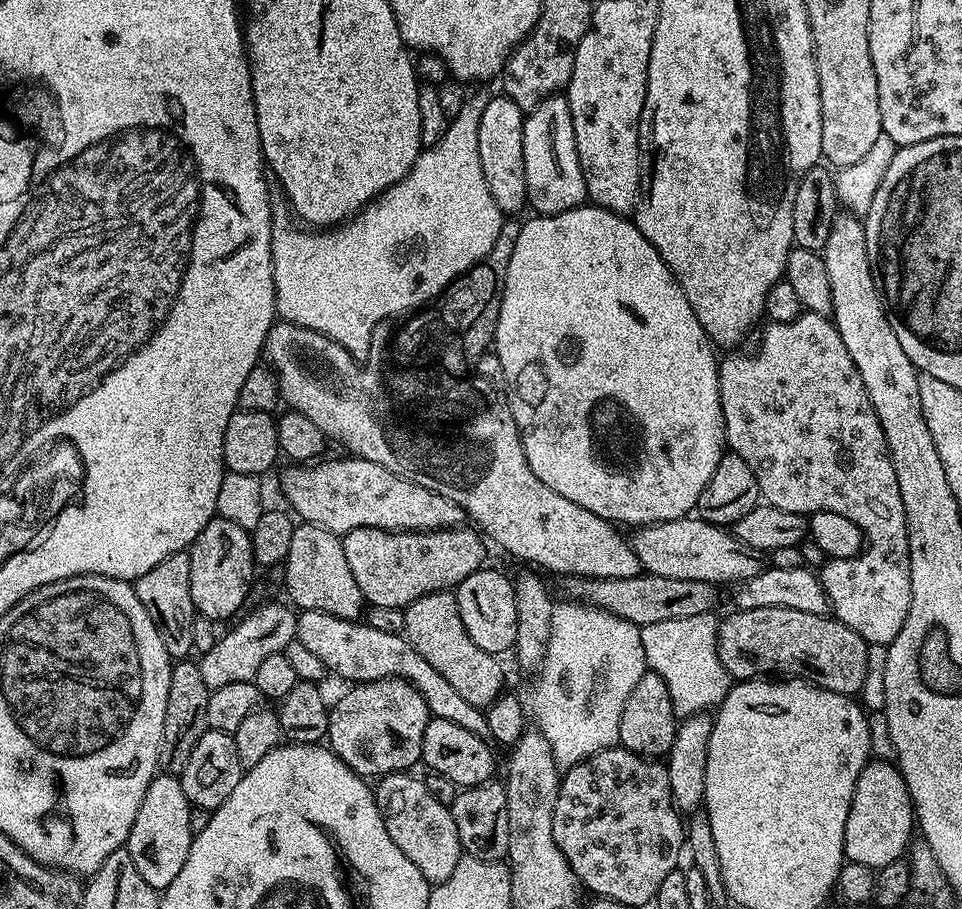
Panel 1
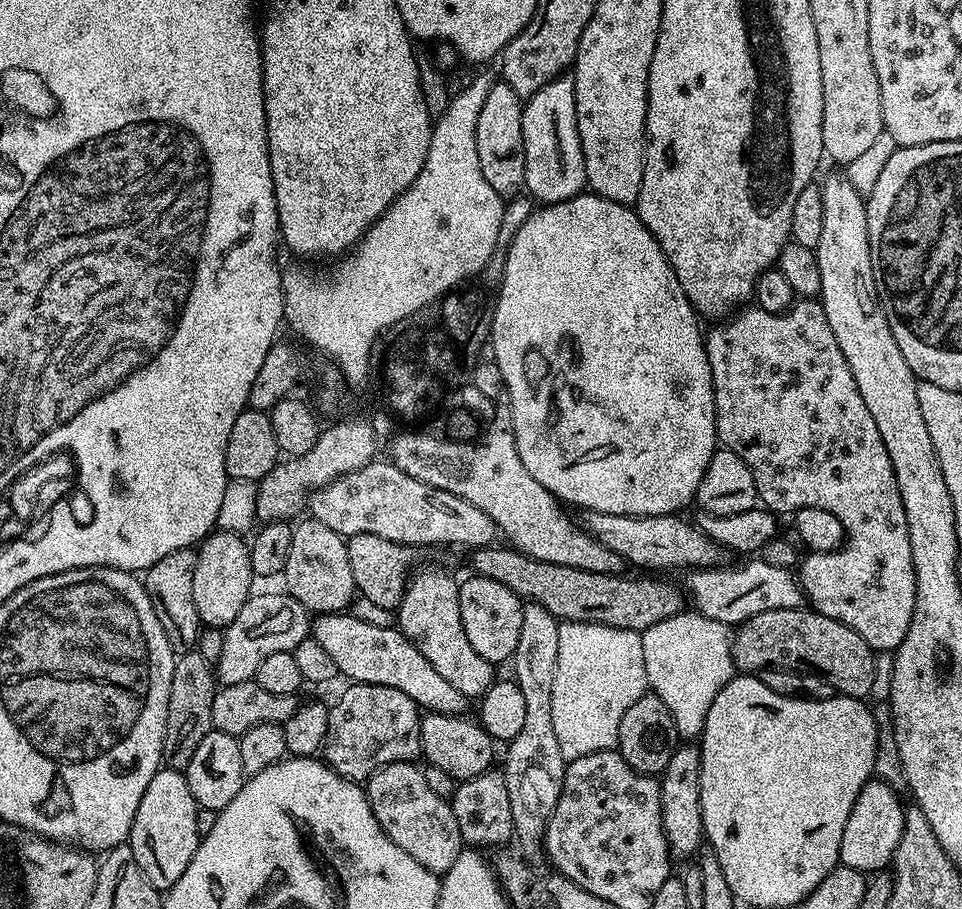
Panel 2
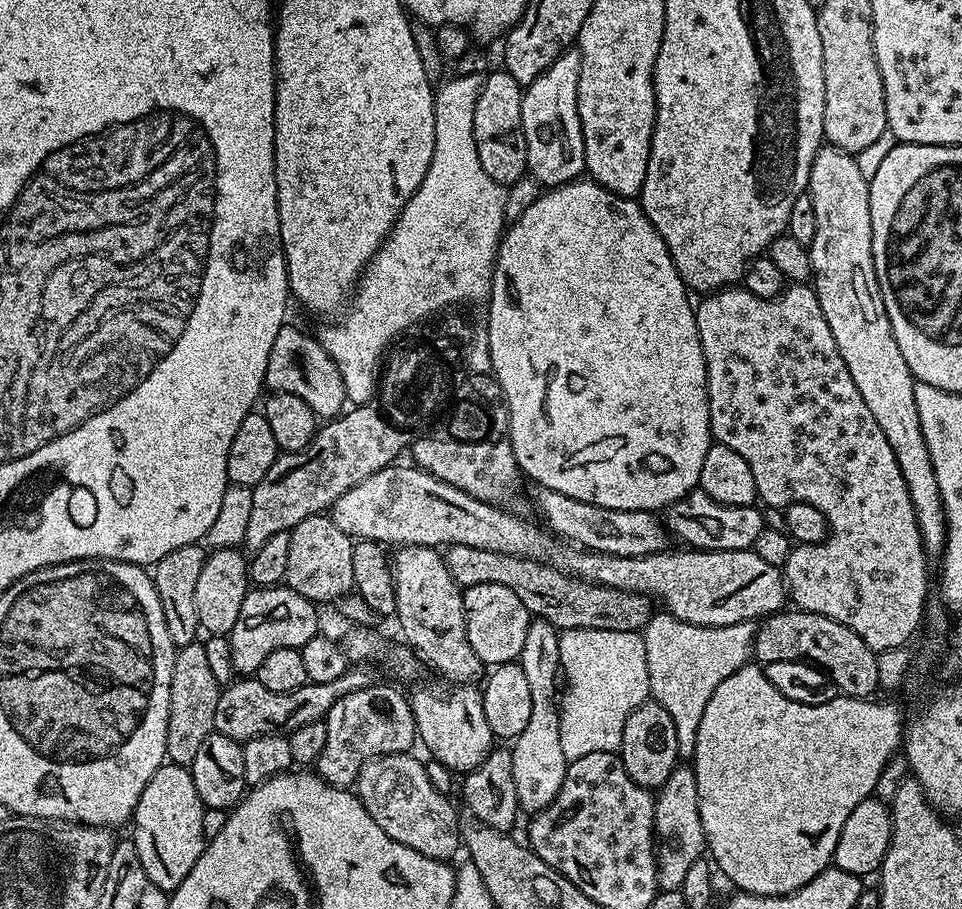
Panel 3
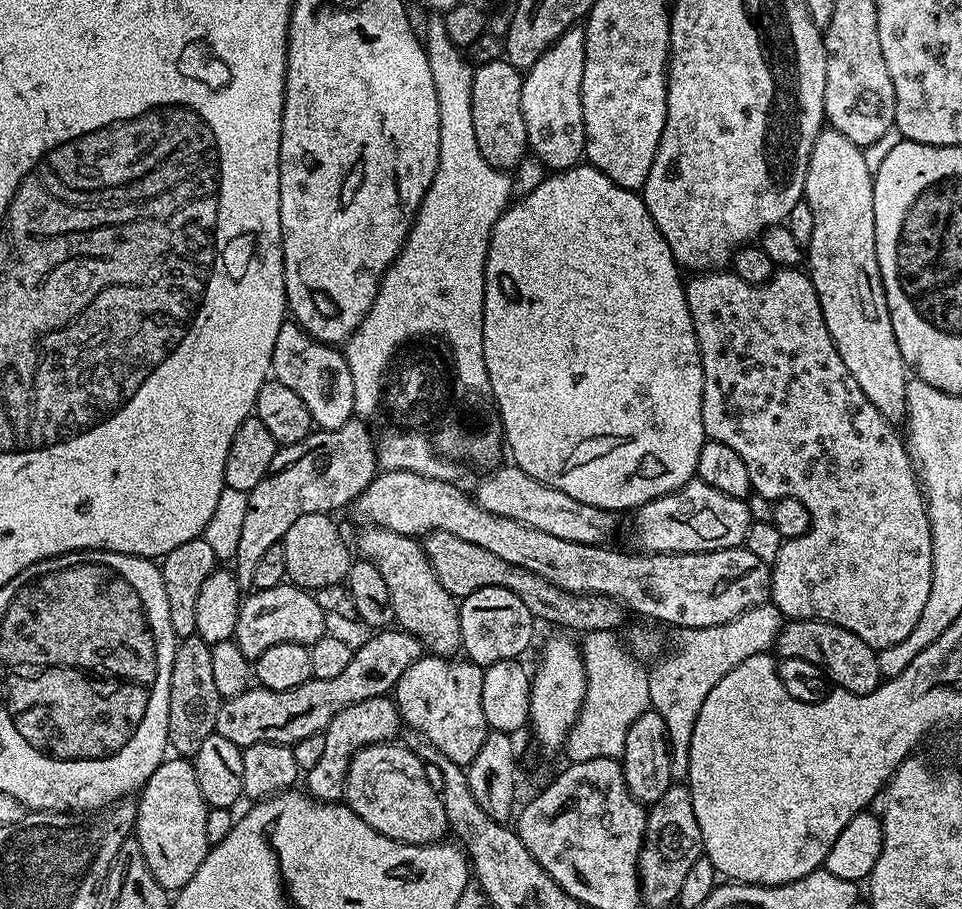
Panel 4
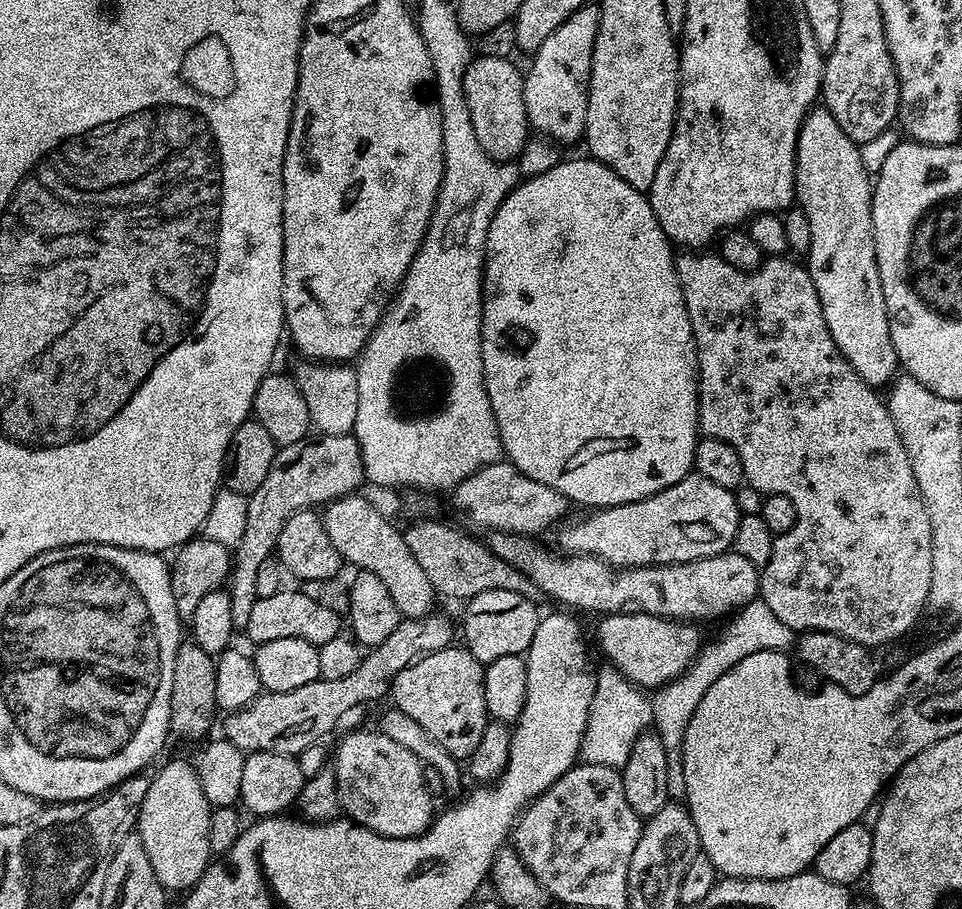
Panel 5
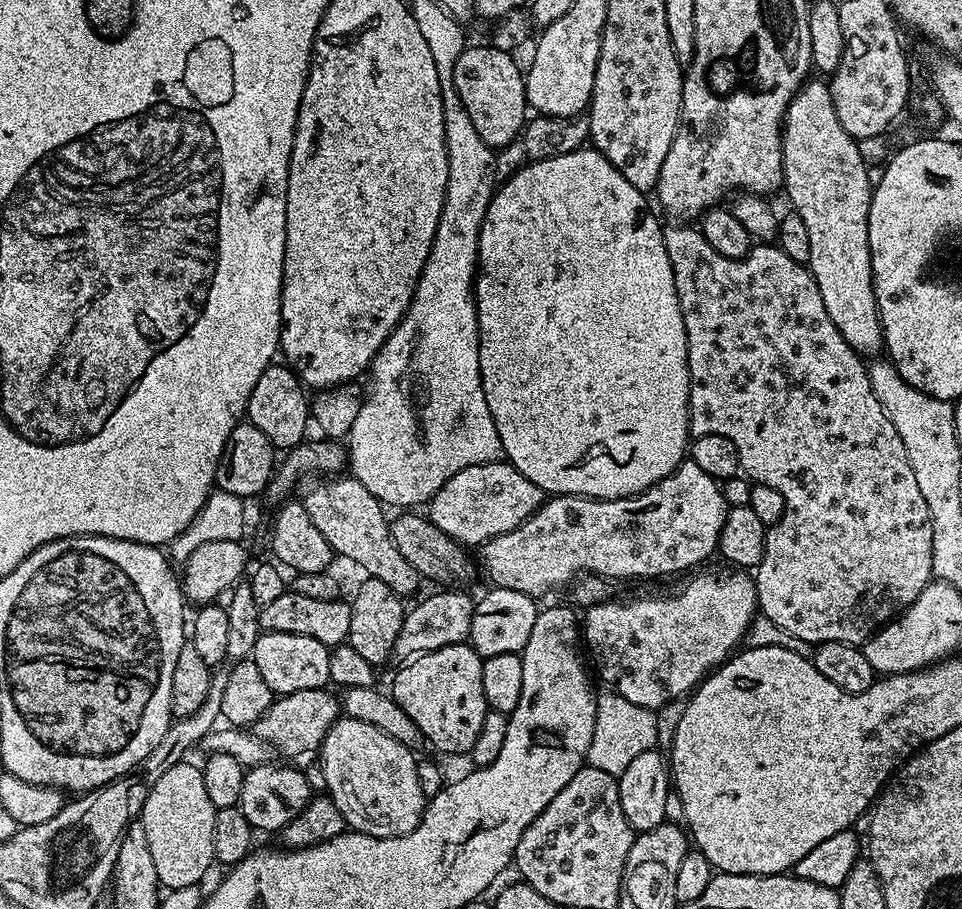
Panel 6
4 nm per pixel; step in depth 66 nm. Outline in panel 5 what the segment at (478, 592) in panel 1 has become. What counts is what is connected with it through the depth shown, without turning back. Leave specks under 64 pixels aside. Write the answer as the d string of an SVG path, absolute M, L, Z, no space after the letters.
M486 590L463 605L464 608L464 640L468 652L478 658L482 665L489 665L498 658L506 658L506 654L515 656L527 653L530 642L534 638L534 630L538 630L541 613L536 612L533 601L514 590Z

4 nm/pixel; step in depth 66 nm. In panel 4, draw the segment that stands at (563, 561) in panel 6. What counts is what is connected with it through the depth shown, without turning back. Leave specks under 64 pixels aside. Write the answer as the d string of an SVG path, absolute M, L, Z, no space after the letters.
M699 478L662 498L646 502L635 509L634 516L636 521L632 524L632 532L636 535L635 547L644 554L690 554L738 548L743 545L754 522L745 501L730 498L730 494L722 494L722 490L714 490L714 486L706 486L706 482Z

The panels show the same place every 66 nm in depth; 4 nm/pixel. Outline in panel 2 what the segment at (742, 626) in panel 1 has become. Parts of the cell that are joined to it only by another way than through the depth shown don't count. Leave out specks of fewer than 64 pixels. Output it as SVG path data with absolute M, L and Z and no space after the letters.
M811 607L787 608L786 610L766 610L766 614L754 614L754 618L744 621L735 629L732 637L732 657L737 669L744 674L760 674L763 668L797 668L800 672L813 672L829 684L833 693L841 696L868 698L876 687L877 653L850 626L834 618L826 618Z

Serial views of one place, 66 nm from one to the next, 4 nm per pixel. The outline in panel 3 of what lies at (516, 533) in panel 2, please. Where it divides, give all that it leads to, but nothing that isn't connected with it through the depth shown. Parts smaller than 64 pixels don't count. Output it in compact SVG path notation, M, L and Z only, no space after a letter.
M508 433L485 435L463 444L460 438L441 438L439 436L422 435L415 441L415 467L424 469L434 478L442 482L450 482L458 490L483 500L485 504L504 502L516 484L518 469L512 444L508 441Z

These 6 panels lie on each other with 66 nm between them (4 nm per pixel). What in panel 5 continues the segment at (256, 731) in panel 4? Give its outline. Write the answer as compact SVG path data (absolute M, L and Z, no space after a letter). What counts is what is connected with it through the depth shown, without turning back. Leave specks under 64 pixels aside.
M433 610L426 616L401 619L399 626L376 648L371 649L361 659L360 665L346 678L338 678L338 682L315 680L306 682L306 686L298 686L298 690L289 692L261 691L245 708L229 712L223 717L223 739L238 746L245 754L249 752L277 752L297 757L308 746L321 743L336 728L336 723L347 712L355 710L359 704L368 704L371 700L380 700L389 695L394 678L406 666L431 652L449 647L452 640L452 620L443 616L439 610Z

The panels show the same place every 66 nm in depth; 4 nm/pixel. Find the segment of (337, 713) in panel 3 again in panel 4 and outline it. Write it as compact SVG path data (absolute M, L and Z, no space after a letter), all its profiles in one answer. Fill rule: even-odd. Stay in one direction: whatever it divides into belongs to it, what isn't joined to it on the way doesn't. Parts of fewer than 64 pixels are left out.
M388 696L378 698L366 698L362 702L354 702L346 706L324 729L323 736L326 747L323 748L322 758L302 776L302 784L307 795L314 800L321 800L323 804L335 804L344 800L344 783L348 773L348 761L351 760L359 748L367 744L383 744L397 739L396 736L402 729L400 712L396 709L395 699ZM308 787L308 788L307 788Z

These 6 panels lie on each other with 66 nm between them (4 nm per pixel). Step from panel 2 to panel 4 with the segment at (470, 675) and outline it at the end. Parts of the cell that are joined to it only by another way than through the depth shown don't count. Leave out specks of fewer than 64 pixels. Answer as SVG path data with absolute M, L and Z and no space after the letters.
M364 526L359 529L360 537L354 540L354 548L359 559L369 560L382 574L382 582L386 582L388 591L388 602L391 615L394 617L401 629L414 634L420 639L421 645L429 653L437 656L455 657L461 651L460 646L460 606L457 597L452 596L442 582L434 574L434 566L430 566L428 556L424 553L424 545L419 539L403 536L397 532L391 532L385 528L373 528Z

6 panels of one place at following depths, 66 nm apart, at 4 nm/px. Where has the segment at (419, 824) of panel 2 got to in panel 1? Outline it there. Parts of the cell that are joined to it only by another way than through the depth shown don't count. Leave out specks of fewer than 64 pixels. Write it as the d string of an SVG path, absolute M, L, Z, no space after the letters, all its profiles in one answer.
M392 772L388 776L379 777L378 783L375 785L376 805L382 814L382 822L386 826L386 834L390 834L390 838L394 838L394 846L398 846L398 850L402 850L402 854L406 854L406 858L410 858L410 862L414 862L414 866L418 866L418 870L422 870L422 874L428 879L429 885L435 886L446 882L446 878L450 878L450 874L454 874L454 866L458 866L462 849L458 842L458 826L454 826L454 818L452 817L451 807L442 802L438 802L438 798L434 798L434 794L430 794L430 790L426 790L423 779L419 775L407 772Z

